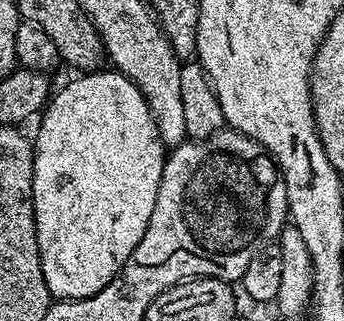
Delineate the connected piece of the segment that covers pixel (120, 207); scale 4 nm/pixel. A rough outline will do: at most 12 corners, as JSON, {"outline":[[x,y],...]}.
{"outline":[[116,69],[33,143],[43,281],[86,299],[147,233],[167,158]]}

